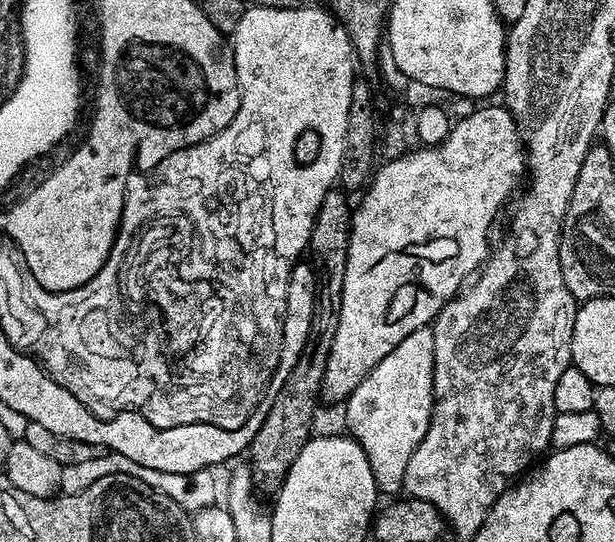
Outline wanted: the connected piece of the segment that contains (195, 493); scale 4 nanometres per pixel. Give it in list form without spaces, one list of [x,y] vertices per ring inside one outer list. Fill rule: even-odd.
[[[103,453],[100,457],[92,457],[92,461],[80,461],[79,463],[67,463],[62,469],[62,486],[61,490],[67,495],[75,495],[88,485],[96,485],[100,477],[112,477],[113,475],[137,475],[140,481],[152,485],[156,490],[170,495],[182,507],[197,513],[203,507],[219,506],[225,504],[226,493],[230,490],[230,473],[231,468],[226,465],[216,467],[205,467],[199,471],[193,471],[187,475],[180,473],[164,473],[156,469],[141,467],[132,457],[115,455],[113,453]]]

